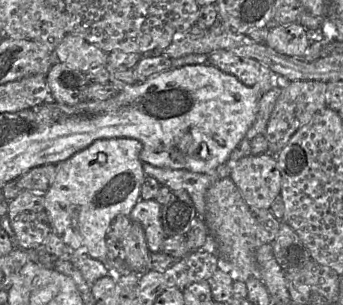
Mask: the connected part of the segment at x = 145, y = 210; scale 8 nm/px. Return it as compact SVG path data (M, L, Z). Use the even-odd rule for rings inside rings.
M140 199L129 214L131 221L143 227L150 252L161 252L162 243L167 237L162 227L161 209L162 205L154 199Z

